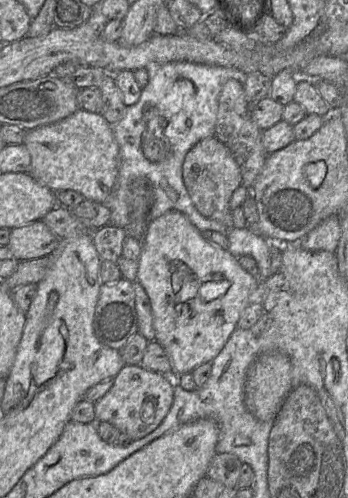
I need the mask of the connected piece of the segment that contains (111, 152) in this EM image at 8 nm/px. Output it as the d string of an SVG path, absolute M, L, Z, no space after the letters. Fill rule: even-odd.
M78 109L70 116L27 131L23 143L31 155L30 174L56 194L74 190L85 199L103 203L114 188L119 168L119 146L111 124L99 113Z

